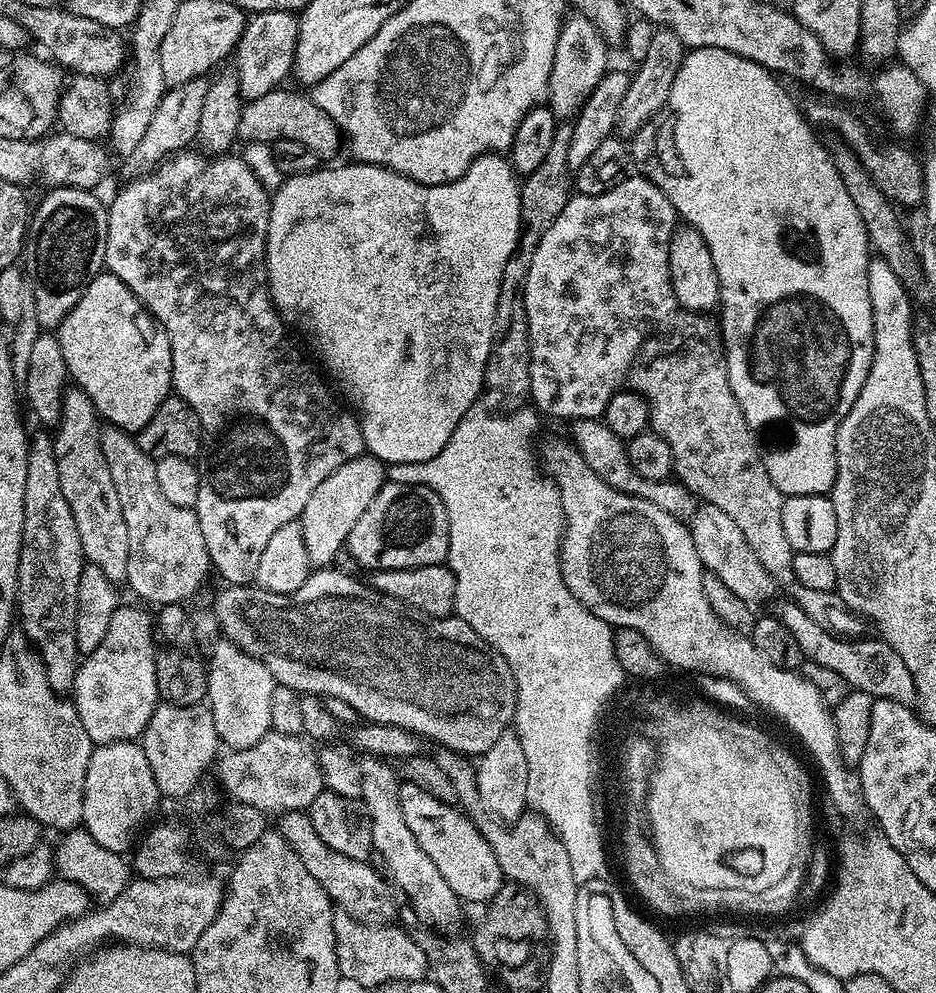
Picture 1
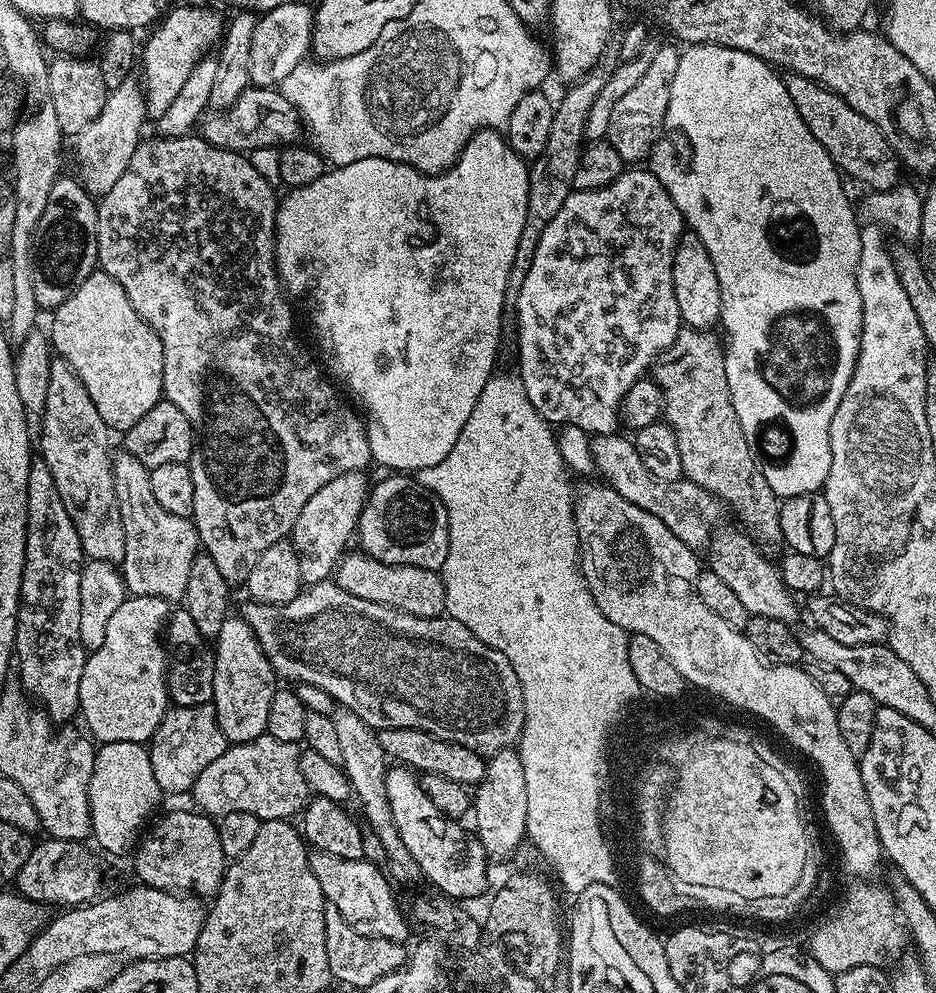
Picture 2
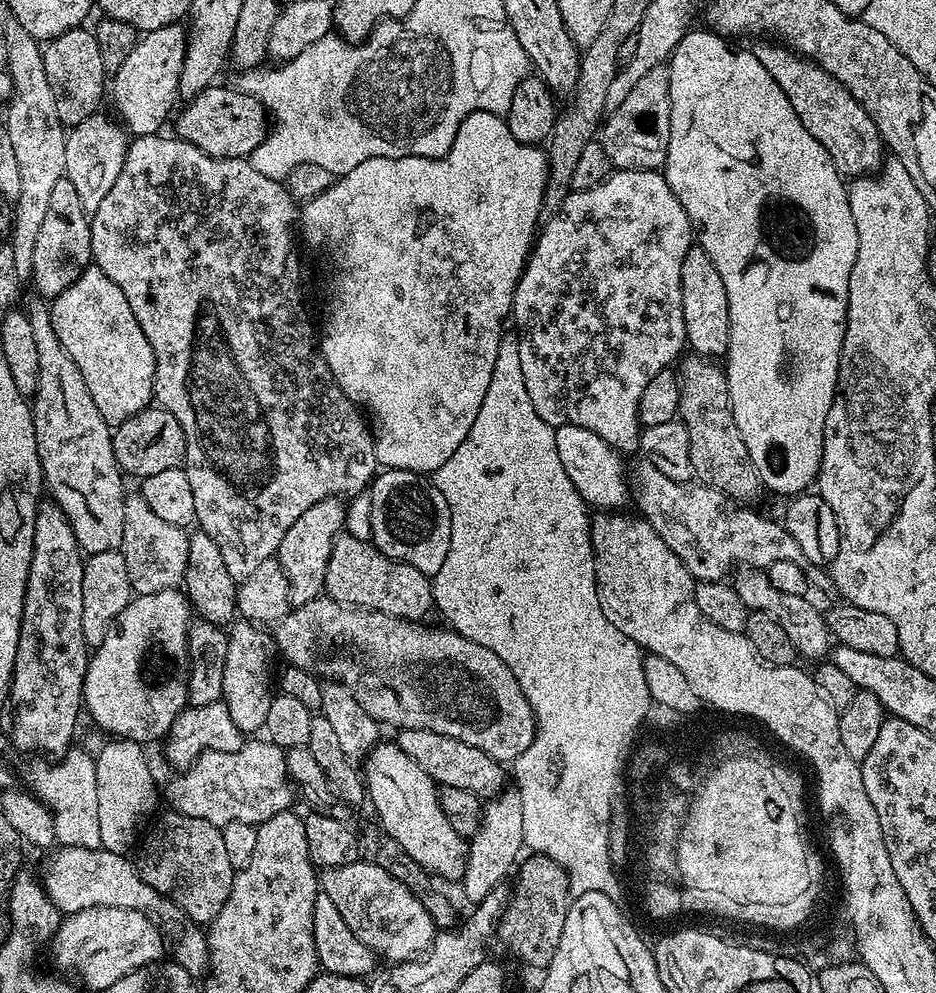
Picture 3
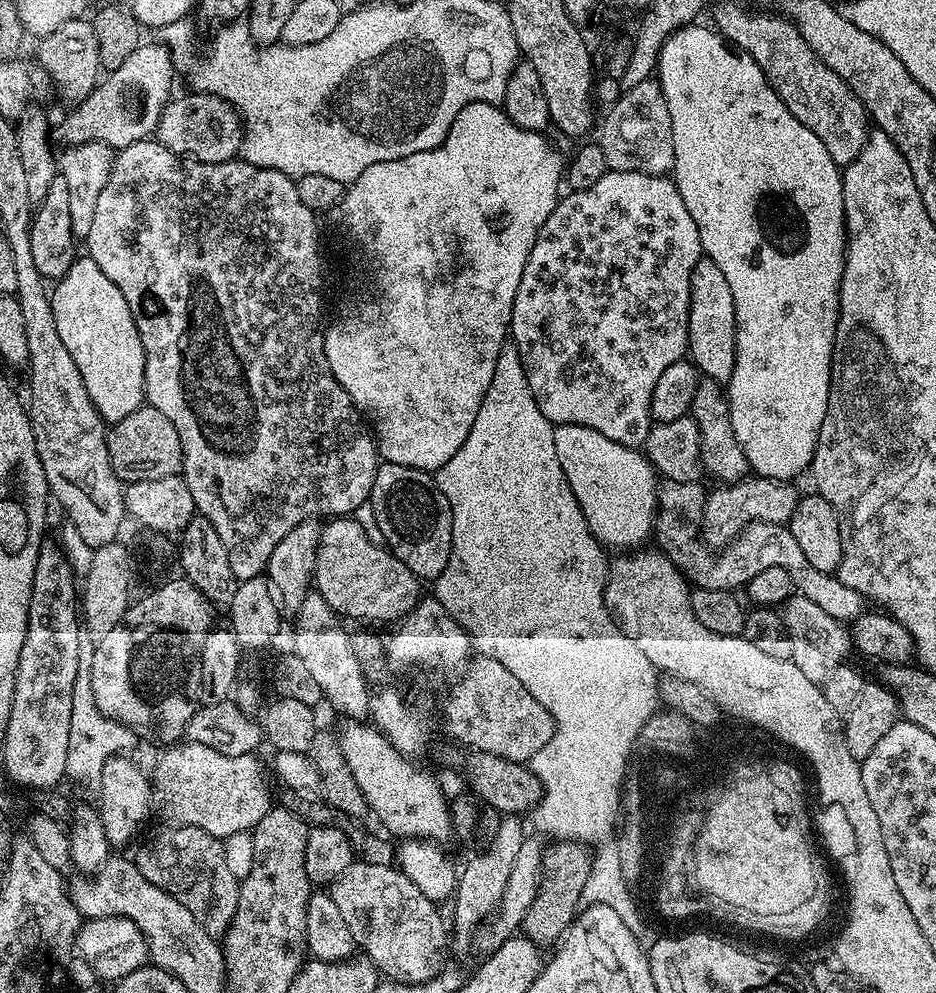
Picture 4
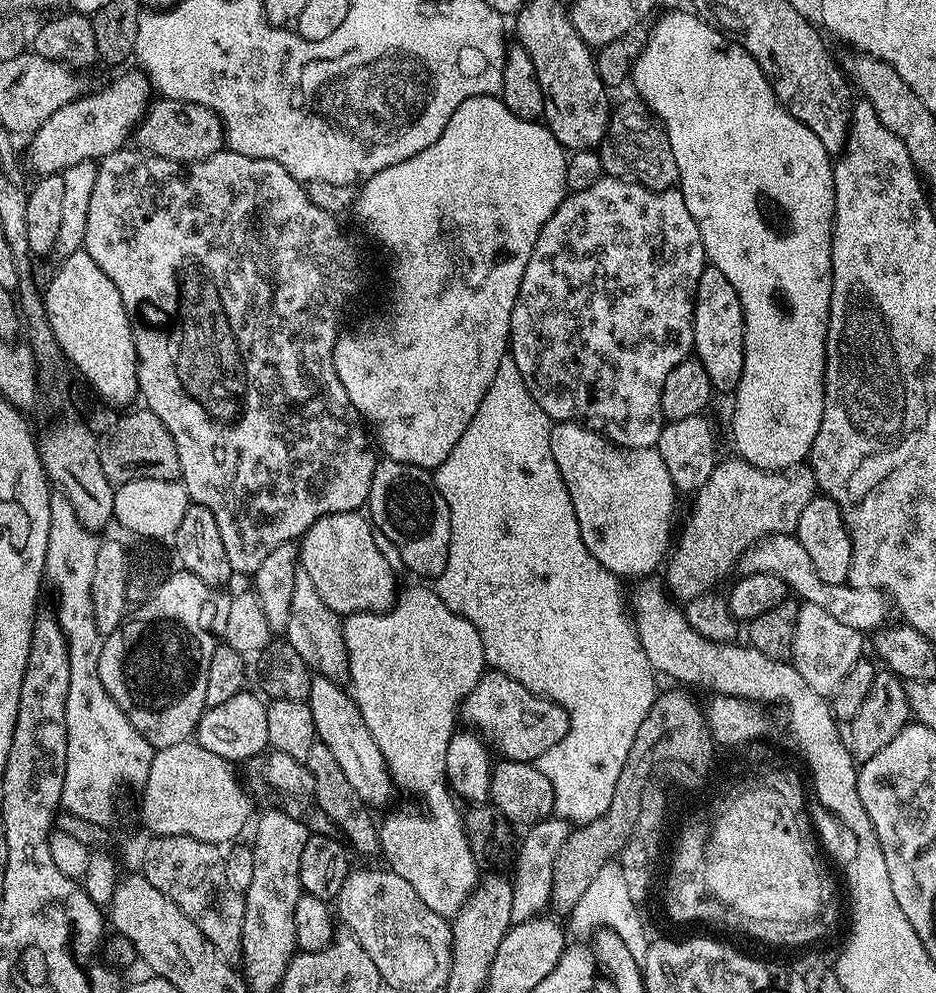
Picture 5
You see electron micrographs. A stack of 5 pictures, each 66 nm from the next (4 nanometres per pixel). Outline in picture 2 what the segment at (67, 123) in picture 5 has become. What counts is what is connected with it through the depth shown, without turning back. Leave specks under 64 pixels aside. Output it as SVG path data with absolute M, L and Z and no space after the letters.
M176 6L159 21L158 27L151 33L153 36L149 38L148 45L142 48L145 76L142 91L149 117L158 118L166 114L170 102L178 98L178 90L182 90L186 78L190 78L190 70L194 70L198 61L205 59L219 45L225 27L225 21L220 21L216 13L206 8Z

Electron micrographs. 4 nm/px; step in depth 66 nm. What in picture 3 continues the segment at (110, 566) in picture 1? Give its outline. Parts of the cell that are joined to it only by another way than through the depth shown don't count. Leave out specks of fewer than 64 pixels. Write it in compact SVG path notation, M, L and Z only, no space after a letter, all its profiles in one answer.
M35 299L26 305L30 318L30 330L34 330L34 342L38 345L38 386L30 407L38 446L38 458L44 471L44 483L47 491L52 491L49 492L51 499L55 500L66 514L74 530L74 538L80 544L81 553L93 556L102 554L102 550L117 550L124 533L126 489L123 488L125 477L114 458L113 429L102 418L102 414L98 414L98 406L94 406L94 398L90 398L90 390L82 379L82 370L74 366L74 358L66 354L66 346L58 342L58 334L54 334L52 325L51 307L43 299Z

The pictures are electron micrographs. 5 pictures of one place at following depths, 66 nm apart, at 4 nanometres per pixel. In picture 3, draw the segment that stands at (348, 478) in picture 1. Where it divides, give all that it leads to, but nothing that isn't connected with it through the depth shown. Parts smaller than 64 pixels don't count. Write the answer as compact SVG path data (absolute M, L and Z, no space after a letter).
M327 496L325 500L314 502L290 530L286 530L286 538L278 546L275 559L280 561L282 570L290 584L289 601L293 605L303 606L317 599L324 592L326 566L330 562L330 550L334 546L336 537L345 531L344 504L338 496Z

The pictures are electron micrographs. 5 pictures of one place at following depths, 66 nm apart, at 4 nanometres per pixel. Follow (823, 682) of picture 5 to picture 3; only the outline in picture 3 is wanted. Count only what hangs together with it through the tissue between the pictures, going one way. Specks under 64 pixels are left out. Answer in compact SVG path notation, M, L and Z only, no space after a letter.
M751 566L741 567L735 573L735 576L734 587L738 598L742 598L742 602L746 602L749 610L765 612L770 614L770 618L777 620L782 626L782 630L786 630L786 634L790 637L790 642L794 642L796 651L801 657L809 656L812 662L816 662L829 655L830 633L825 613L823 611L819 612L808 601L809 597L807 595L782 594L770 582L767 571Z

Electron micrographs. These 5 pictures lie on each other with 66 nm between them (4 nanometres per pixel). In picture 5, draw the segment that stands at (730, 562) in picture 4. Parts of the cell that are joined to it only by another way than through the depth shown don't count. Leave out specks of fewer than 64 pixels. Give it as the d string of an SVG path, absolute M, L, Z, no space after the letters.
M795 535L767 536L764 540L752 545L751 556L752 560L744 558L739 561L738 572L740 576L749 576L759 572L774 574L778 578L782 578L782 582L786 582L786 586L803 603L813 604L820 607L821 610L826 610L826 614L830 614L838 622L843 622L845 626L850 626L850 630L858 630L862 634L871 634L877 628L883 628L889 623L889 597L876 588L859 588L850 583L822 582L822 578L818 578L818 570L814 570L814 562L810 562L805 548L802 547L802 542L798 542Z

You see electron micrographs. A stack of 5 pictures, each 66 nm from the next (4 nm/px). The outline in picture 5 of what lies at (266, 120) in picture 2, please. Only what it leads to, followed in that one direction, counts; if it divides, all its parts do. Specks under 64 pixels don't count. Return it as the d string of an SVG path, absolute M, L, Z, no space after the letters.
M156 98L149 103L148 111L144 113L134 132L134 140L137 140L139 147L147 152L149 156L161 156L167 160L176 160L180 164L192 164L195 160L205 160L221 151L225 147L224 127L214 110L197 104L181 104L178 100L166 100Z

